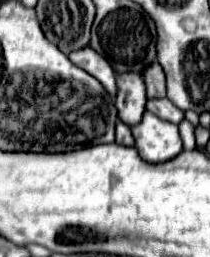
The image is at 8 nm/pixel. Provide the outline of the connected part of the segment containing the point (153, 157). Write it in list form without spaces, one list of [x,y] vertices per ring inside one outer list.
[[[145,112],[143,120],[137,126],[131,126],[131,132],[139,156],[151,164],[169,162],[183,152],[179,128],[171,122],[155,118],[151,112]]]

